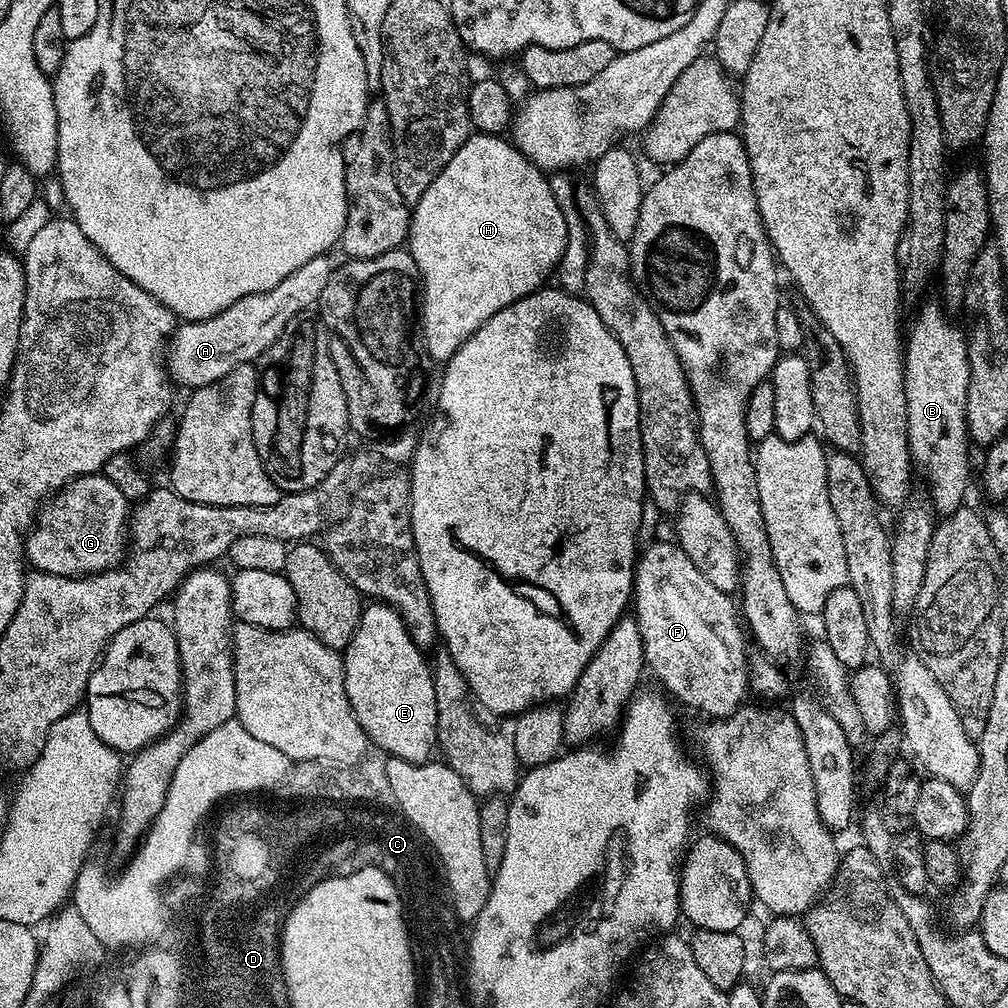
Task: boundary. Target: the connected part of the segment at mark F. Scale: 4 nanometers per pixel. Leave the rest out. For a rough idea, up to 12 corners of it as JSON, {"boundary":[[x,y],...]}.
{"boundary":[[668,540],[634,615],[665,693],[729,716],[750,692],[737,601]]}

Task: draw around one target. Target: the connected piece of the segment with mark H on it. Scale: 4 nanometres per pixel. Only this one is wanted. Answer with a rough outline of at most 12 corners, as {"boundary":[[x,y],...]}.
{"boundary":[[473,134],[410,212],[447,362],[566,250],[548,176]]}

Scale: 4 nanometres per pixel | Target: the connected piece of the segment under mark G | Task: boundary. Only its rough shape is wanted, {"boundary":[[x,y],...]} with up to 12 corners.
{"boundary":[[110,478],[69,480],[24,542],[35,571],[107,572],[130,501]]}

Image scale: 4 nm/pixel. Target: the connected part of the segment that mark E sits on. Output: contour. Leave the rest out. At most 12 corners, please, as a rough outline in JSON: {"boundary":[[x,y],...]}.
{"boundary":[[388,604],[343,649],[369,741],[425,763],[437,747],[430,660]]}

